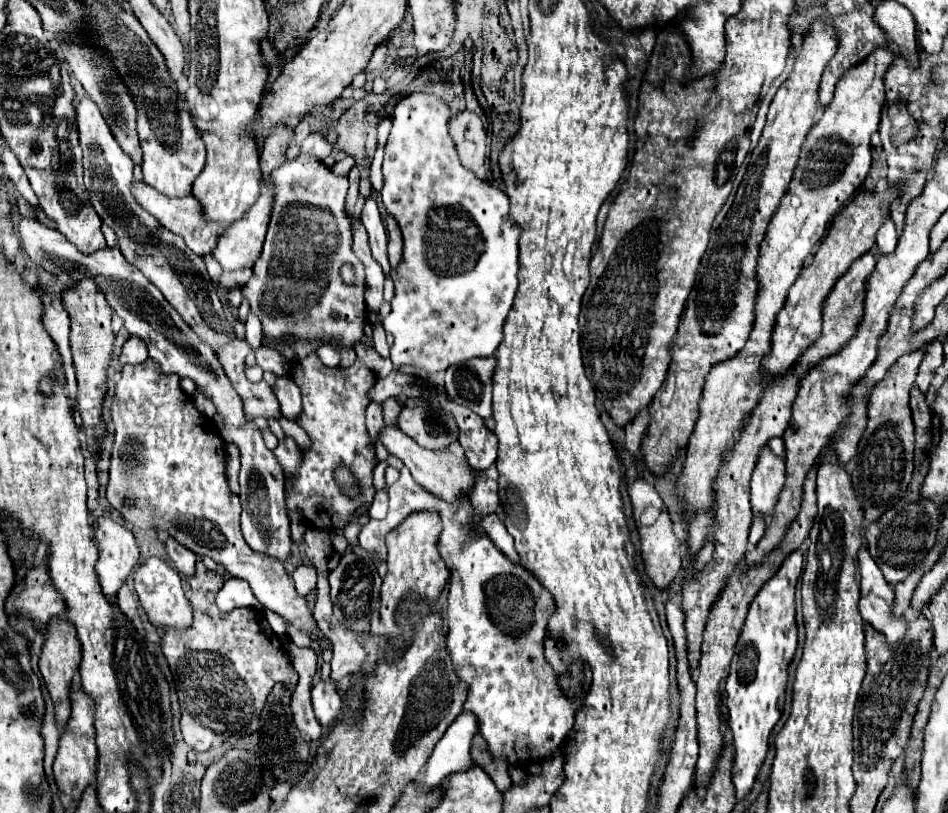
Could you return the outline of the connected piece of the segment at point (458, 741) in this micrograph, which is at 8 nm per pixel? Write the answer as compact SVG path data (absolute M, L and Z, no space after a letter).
M462 712L454 720L454 724L446 730L442 740L436 744L432 756L428 758L424 766L424 776L416 786L428 792L442 778L454 772L464 772L472 768L474 762L470 758L470 746L472 746L472 736L476 730L478 730L476 716L472 716L472 712Z

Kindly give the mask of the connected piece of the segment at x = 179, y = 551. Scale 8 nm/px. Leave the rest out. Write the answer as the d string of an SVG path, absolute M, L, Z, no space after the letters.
M168 538L166 540L166 552L168 552L168 558L174 562L176 570L184 576L192 576L196 572L194 564L196 564L196 554L190 552L188 548L184 548L182 544L178 544L174 538Z

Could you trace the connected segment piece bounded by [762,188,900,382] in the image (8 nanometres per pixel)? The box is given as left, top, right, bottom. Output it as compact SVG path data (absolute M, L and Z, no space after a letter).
M888 188L880 194L860 192L852 204L848 204L842 214L838 214L828 230L828 236L822 240L818 252L814 254L812 262L800 272L798 280L792 284L786 304L780 310L772 334L772 352L762 360L766 382L778 374L784 374L792 368L792 364L798 360L798 356L820 338L822 328L822 306L836 284L836 280L850 268L854 260L858 260L862 254L866 254L874 246L874 236L884 222L884 216L890 208L890 202L900 196L898 188Z

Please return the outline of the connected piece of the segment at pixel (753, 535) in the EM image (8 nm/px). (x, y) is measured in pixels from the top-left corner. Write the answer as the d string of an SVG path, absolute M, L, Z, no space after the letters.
M754 513L754 518L749 533L749 544L756 546L765 533L766 523L760 513Z

